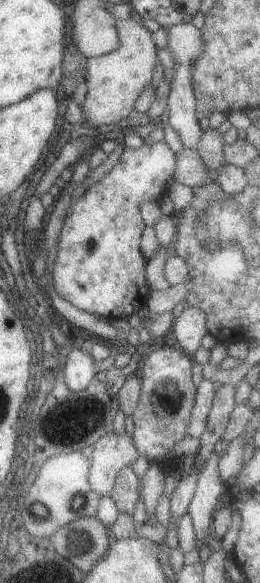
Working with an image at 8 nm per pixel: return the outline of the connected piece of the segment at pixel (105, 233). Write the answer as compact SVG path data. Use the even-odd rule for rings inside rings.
M165 141L143 144L141 148L123 147L117 163L97 182L88 186L77 198L59 230L57 254L53 261L51 280L53 290L71 306L88 314L106 319L128 318L145 306L150 293L145 276L146 261L141 255L139 244L144 225L139 216L139 204L158 204L168 190L167 180L173 178L175 153Z

